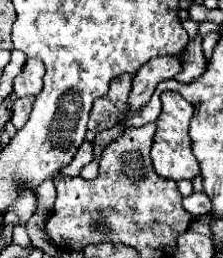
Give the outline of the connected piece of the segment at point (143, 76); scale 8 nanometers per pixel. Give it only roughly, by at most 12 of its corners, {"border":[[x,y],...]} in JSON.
{"border":[[155,57],[133,79],[127,113],[141,109],[157,83],[183,69],[183,57]]}

